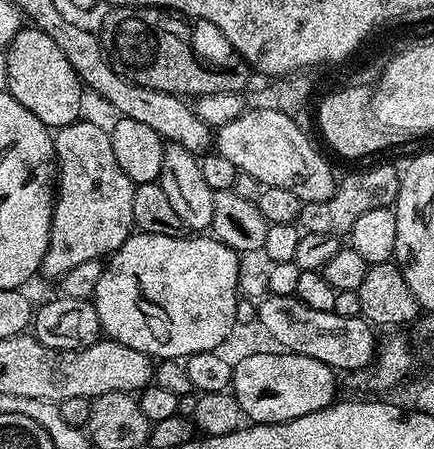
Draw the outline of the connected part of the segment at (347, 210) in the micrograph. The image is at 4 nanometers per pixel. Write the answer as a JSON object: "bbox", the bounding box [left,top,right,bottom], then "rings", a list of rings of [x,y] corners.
{"bbox":[299,166,400,236],"rings":[[[372,166],[369,170],[360,170],[357,174],[341,177],[336,190],[326,200],[306,202],[300,213],[299,229],[305,234],[322,232],[322,236],[351,235],[354,223],[366,212],[374,212],[374,208],[389,208],[395,203],[400,187],[400,170],[392,166]]]}

